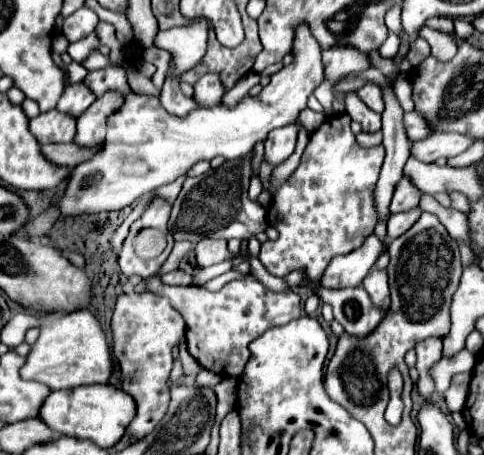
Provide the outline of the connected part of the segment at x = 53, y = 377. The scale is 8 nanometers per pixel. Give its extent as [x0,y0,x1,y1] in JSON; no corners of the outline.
[20,308,110,390]

